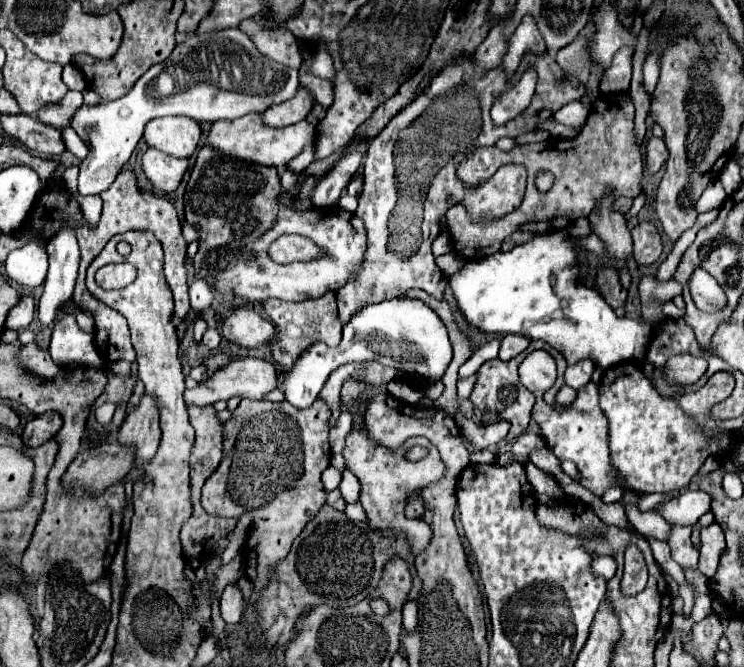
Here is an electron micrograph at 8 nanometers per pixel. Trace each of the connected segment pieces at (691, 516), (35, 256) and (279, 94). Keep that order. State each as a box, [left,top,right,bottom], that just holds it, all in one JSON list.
[[657,492,711,526],[5,244,47,288],[71,28,297,194]]

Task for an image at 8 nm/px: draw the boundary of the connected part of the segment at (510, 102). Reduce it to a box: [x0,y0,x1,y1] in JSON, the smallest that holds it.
[491,66,537,126]

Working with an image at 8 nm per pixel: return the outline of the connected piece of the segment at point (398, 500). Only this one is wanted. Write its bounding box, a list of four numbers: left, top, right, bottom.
[343,426,445,556]

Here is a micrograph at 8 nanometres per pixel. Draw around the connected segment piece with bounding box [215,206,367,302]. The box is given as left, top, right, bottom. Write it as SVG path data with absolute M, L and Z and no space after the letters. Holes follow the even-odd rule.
M339 206L331 208L315 208L307 212L279 212L279 218L275 226L263 234L257 242L251 246L245 246L235 260L235 264L217 274L215 278L215 290L227 292L227 294L239 294L249 300L267 300L267 298L279 298L279 300L291 300L291 302L303 302L311 298L321 298L327 292L337 292L343 288L353 274L359 272L363 258L367 252L367 232L363 226L363 220L357 218L353 212L341 210ZM283 234L299 234L315 242L323 254L315 258L313 262L293 262L293 264L277 264L269 258L269 246ZM247 252L255 254L255 260L247 260Z

